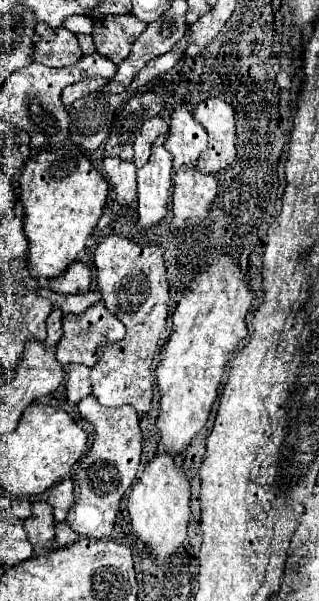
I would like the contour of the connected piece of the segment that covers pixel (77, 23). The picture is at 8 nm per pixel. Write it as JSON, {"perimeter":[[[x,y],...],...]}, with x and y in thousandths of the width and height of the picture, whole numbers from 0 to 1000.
{"perimeter":[[[213,27],[194,43],[232,57],[288,57],[288,33],[276,27]]]}

